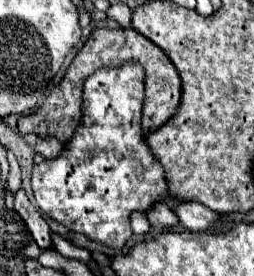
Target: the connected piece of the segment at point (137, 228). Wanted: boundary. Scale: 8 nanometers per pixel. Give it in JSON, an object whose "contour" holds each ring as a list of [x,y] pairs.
{"contour":[[[132,213],[130,215],[130,223],[132,223],[132,231],[138,233],[138,235],[150,231],[150,223],[148,223],[148,219],[146,219],[144,213]]]}

